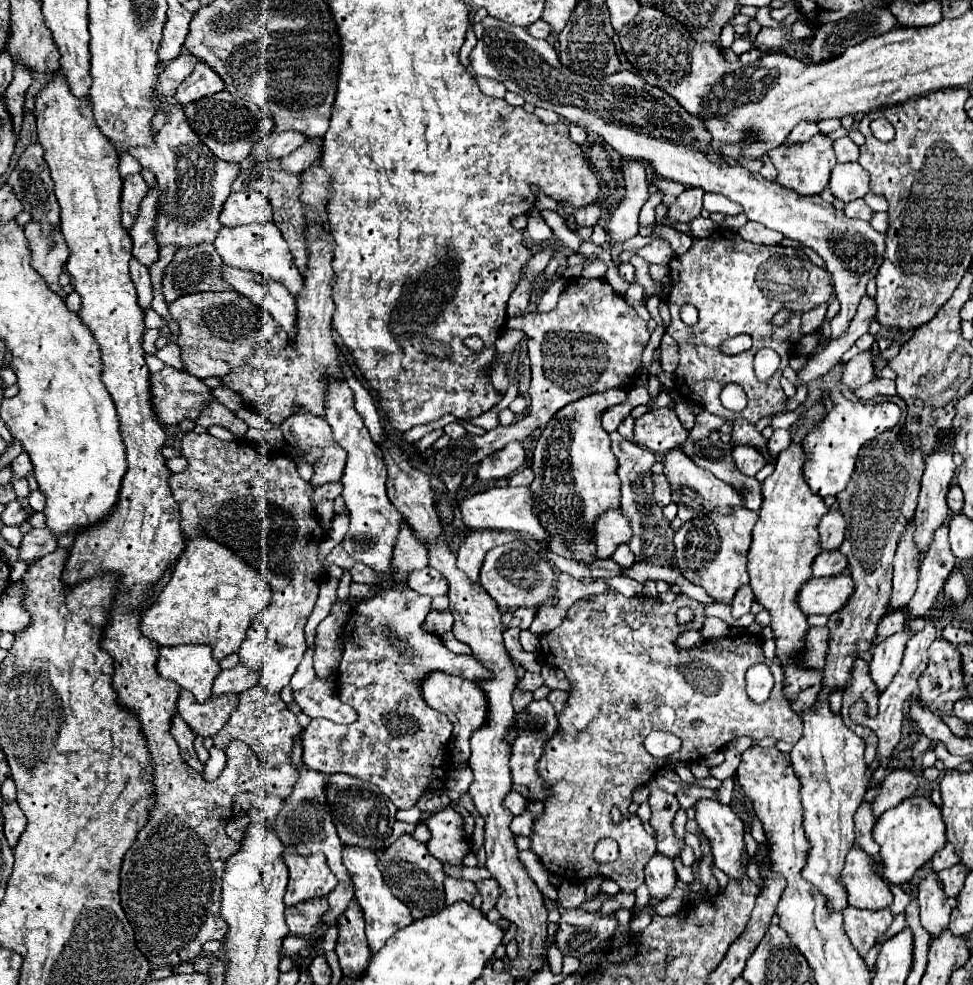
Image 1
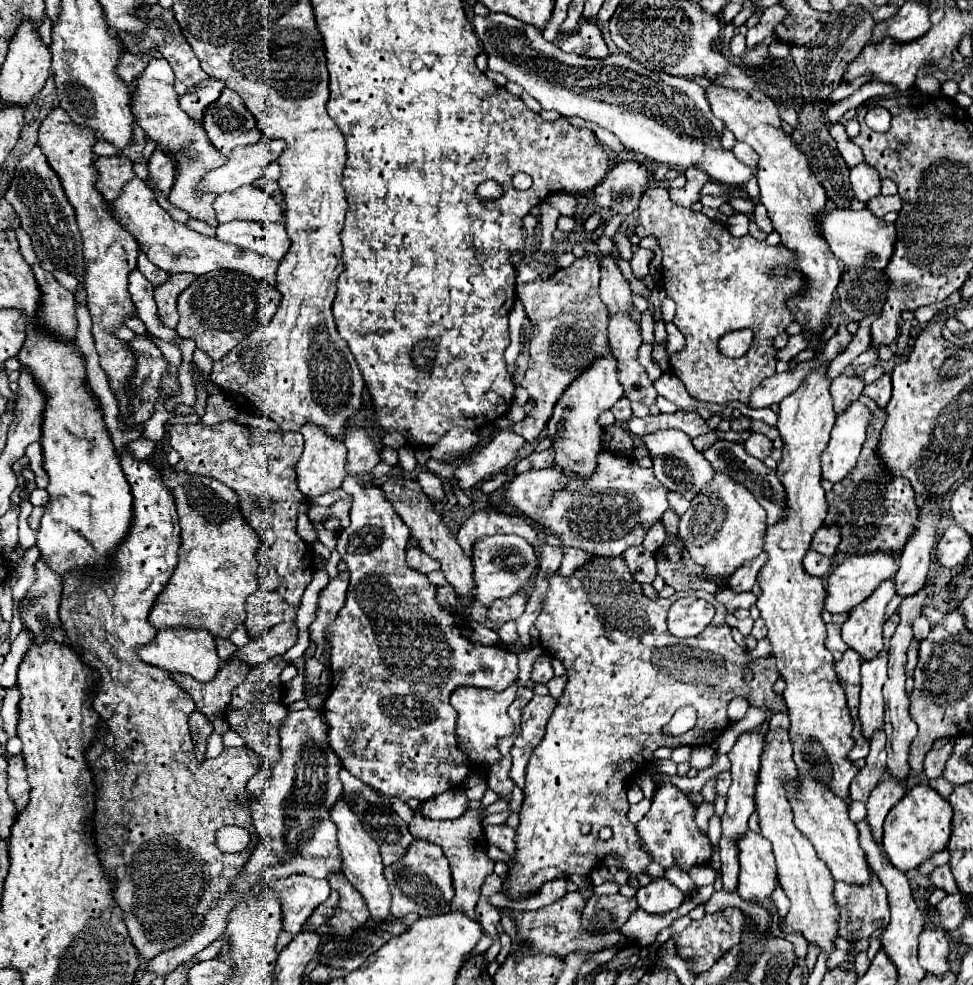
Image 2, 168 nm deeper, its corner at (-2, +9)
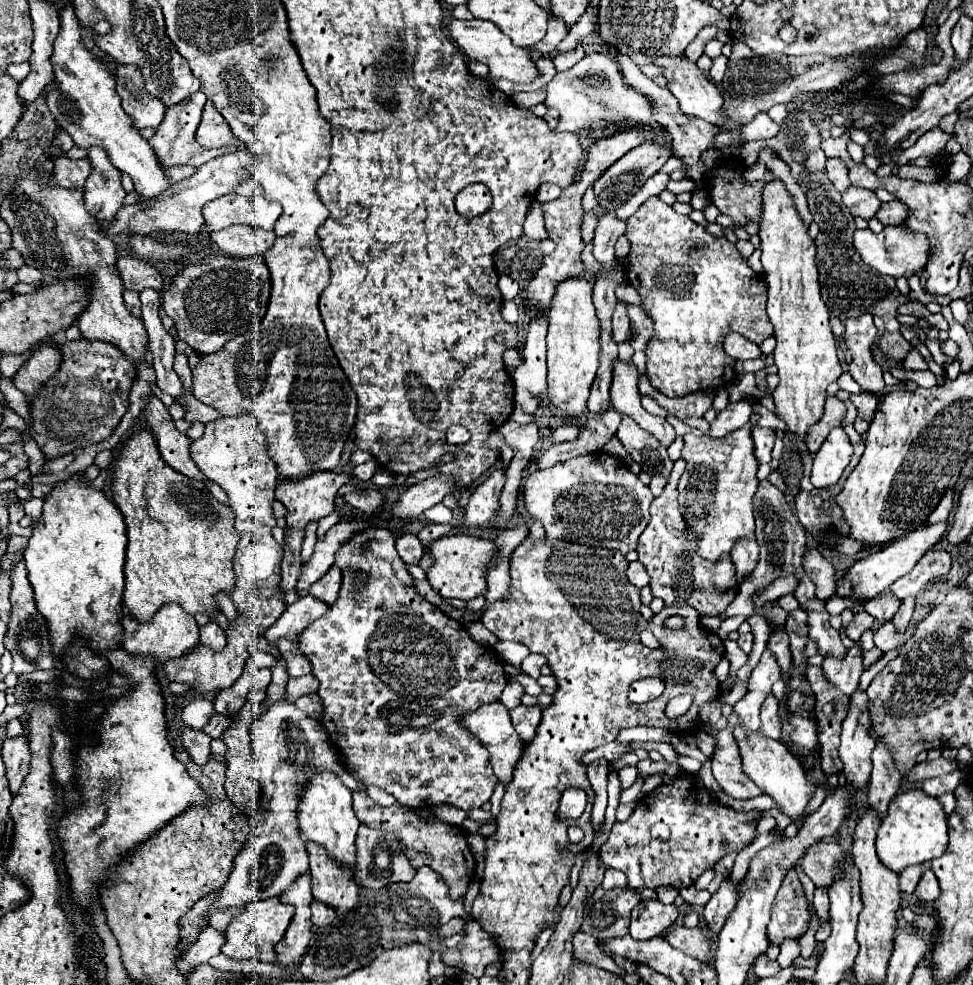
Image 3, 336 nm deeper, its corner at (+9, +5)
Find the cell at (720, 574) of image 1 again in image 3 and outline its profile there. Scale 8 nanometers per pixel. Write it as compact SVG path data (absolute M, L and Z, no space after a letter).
M758 414L750 416L750 422L726 438L712 440L708 436L684 436L682 458L686 470L680 478L680 510L688 522L690 534L700 538L698 554L704 560L716 562L722 554L728 554L738 538L754 536L754 514L752 514L752 496L758 488L758 460L754 458L754 442L750 438L750 428L758 422Z

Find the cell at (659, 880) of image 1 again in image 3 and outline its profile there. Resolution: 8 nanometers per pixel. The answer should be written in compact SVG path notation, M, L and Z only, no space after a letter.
M642 900L632 910L630 936L636 940L650 940L660 936L678 920L678 908L674 904L666 906L660 900Z

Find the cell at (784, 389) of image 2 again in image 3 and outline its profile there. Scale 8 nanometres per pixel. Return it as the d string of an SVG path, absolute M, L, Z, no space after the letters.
M730 402L726 406L726 410L718 412L716 420L710 424L710 438L724 438L726 434L738 430L740 426L744 426L750 420L752 414L752 404L750 402Z

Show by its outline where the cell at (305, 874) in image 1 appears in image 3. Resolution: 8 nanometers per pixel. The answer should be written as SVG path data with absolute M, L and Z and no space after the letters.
M278 898L258 900L244 906L244 912L238 914L226 928L226 944L222 954L234 960L252 960L252 962L276 962L274 946L284 938L286 928L294 916L294 906L282 904Z

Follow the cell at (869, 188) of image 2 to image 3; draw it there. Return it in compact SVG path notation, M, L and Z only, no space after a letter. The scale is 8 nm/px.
M850 186L846 190L846 194L842 194L842 202L846 204L846 208L850 210L852 216L860 216L864 220L874 218L878 208L882 206L882 202L876 198L876 194L872 190L856 188L856 186Z

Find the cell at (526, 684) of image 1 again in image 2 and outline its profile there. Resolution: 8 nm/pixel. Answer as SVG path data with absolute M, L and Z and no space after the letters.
M541 654L541 656L537 658L537 662L533 664L531 680L533 680L533 682L543 682L543 684L547 684L551 678L553 678L551 658L549 658L549 654Z

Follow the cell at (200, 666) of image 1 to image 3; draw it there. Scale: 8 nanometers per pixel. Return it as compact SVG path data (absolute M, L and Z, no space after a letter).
M170 602L166 606L162 606L154 618L150 622L138 622L132 616L124 616L122 618L122 626L124 626L124 642L122 646L130 652L130 654L144 654L144 656L152 656L154 660L170 660L170 658L178 658L182 654L186 654L188 650L192 650L194 646L200 644L198 640L198 624L194 620L192 614L186 614L178 604Z

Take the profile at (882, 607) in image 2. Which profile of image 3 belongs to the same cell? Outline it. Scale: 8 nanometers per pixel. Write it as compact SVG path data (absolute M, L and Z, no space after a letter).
M854 646L854 648L848 650L844 660L824 658L824 662L822 662L824 678L832 686L842 690L842 694L846 694L846 696L850 696L858 688L858 680L860 680L860 674L862 674L860 654L862 654L860 646Z

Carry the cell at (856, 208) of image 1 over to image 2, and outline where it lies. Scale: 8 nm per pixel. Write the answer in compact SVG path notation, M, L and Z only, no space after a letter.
M877 196L865 202L865 206L875 214L875 216L885 216L887 212L899 212L901 210L901 198L899 196Z

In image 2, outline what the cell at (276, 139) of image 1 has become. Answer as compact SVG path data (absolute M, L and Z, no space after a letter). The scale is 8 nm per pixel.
M261 138L253 146L235 148L233 154L227 156L229 158L227 164L205 174L203 182L199 184L199 190L221 194L251 184L253 180L265 174L269 162L277 160L283 154L283 150L285 150L285 142L265 140L265 138Z

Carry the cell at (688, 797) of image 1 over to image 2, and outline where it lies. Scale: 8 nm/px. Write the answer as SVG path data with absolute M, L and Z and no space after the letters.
M729 772L719 774L719 776L717 776L717 780L715 780L717 796L725 796L725 794L727 794L727 790L729 790L729 786L731 786L731 774L729 774Z

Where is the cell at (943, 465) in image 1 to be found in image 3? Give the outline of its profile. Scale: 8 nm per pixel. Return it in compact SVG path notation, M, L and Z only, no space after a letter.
M892 596L872 598L872 600L864 602L864 610L874 618L874 626L872 626L872 630L878 630L884 622L892 620L892 616L896 614L898 606L900 606L900 600L894 600Z

